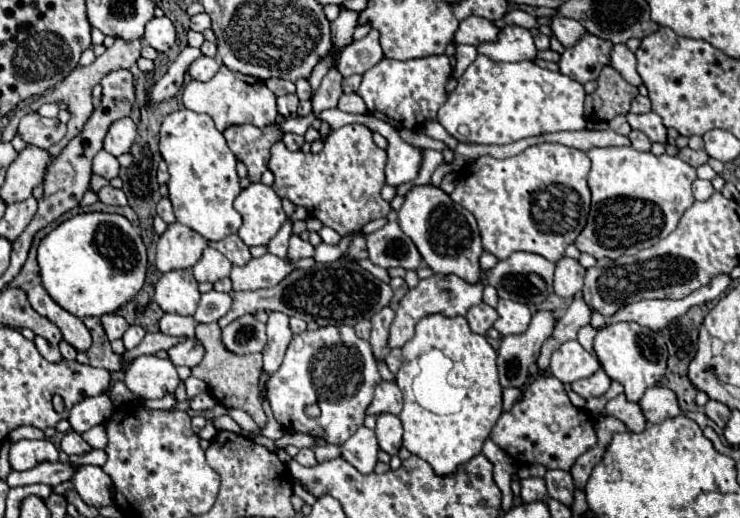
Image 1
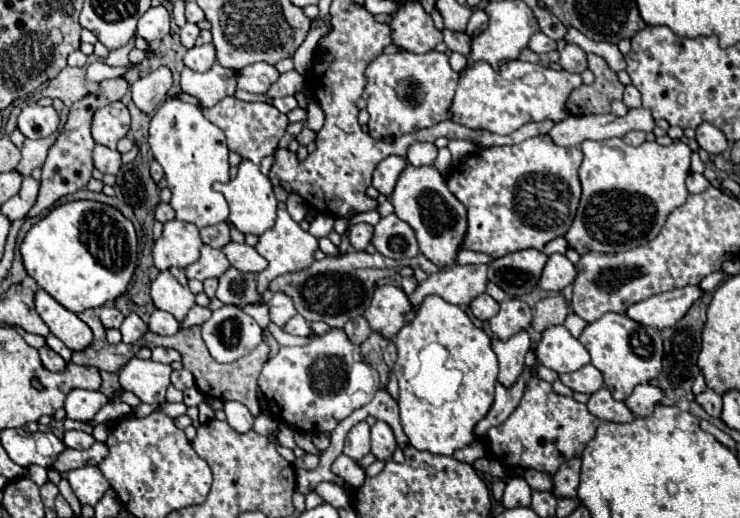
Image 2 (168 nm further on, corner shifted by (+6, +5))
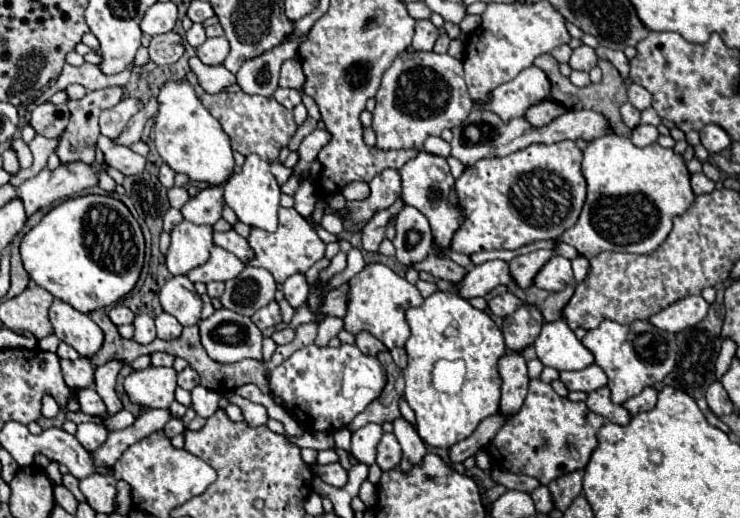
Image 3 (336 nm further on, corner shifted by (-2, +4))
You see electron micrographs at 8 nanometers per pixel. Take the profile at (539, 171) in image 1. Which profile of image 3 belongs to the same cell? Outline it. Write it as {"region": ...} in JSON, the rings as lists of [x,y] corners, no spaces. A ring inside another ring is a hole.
{"region":[[[565,140],[549,146],[533,144],[505,158],[483,158],[481,162],[465,168],[455,184],[465,222],[455,232],[451,250],[463,254],[475,254],[481,250],[517,250],[537,240],[559,238],[565,230],[569,230],[569,226],[577,222],[585,202],[587,184],[581,174],[581,162],[583,152],[575,146],[575,142]]]}

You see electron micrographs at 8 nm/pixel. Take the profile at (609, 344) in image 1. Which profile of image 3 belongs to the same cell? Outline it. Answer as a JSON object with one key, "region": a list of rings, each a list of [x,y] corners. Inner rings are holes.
{"region":[[[605,320],[599,328],[587,330],[581,340],[585,348],[589,348],[595,356],[595,364],[607,374],[611,400],[615,404],[623,404],[625,400],[637,396],[643,388],[655,386],[675,368],[675,334],[663,332],[649,324],[647,320],[637,320],[631,324],[619,324],[613,320]]]}

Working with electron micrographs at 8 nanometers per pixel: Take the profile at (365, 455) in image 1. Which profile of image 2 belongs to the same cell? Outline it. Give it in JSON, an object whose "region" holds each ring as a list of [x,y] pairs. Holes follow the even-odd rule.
{"region":[[[361,421],[347,433],[343,455],[357,461],[357,459],[365,457],[367,453],[369,453],[369,425],[365,421]]]}

